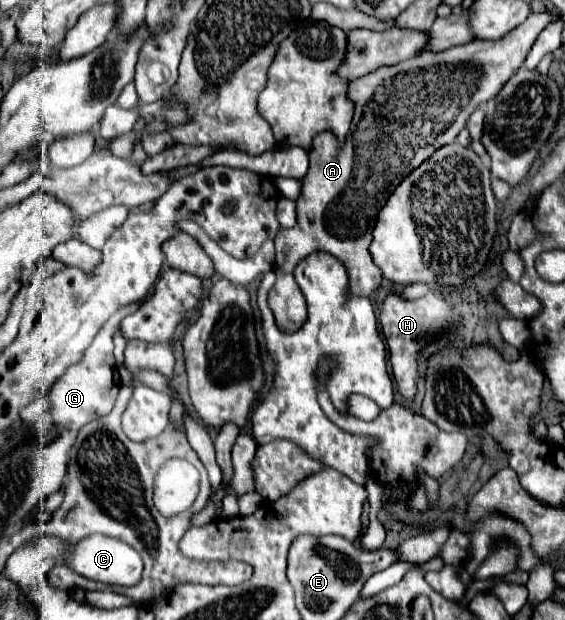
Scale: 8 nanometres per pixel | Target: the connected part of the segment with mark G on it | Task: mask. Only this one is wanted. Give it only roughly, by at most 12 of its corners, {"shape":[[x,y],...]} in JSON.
{"shape":[[119,308],[49,394],[51,422],[81,430],[115,406]]}

